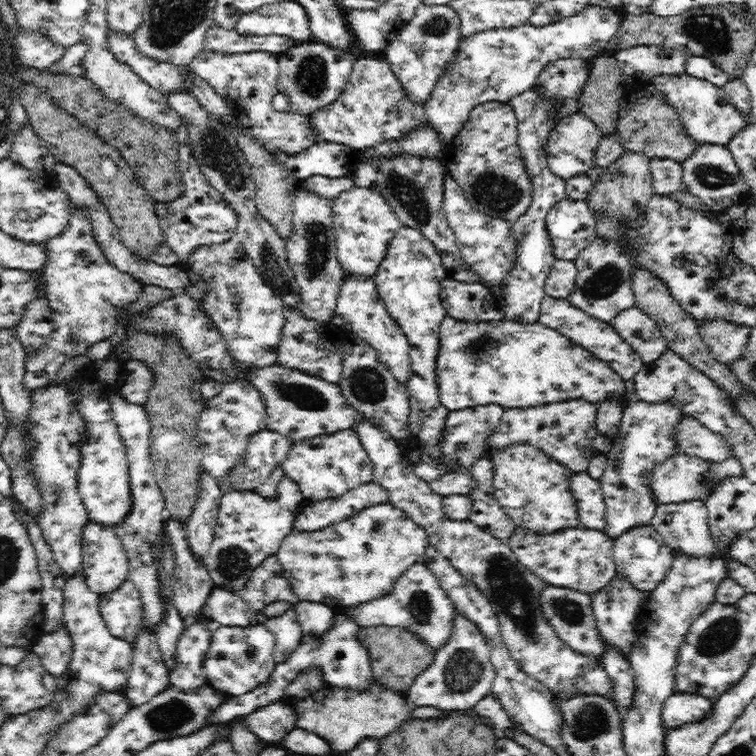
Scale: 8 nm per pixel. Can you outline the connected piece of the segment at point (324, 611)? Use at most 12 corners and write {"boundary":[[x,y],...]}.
{"boundary":[[298,601],[302,632],[321,637],[338,611],[316,601]]}

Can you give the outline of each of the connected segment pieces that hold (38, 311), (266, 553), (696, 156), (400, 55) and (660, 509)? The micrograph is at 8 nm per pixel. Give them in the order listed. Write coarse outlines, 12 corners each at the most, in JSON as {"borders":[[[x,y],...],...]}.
{"borders":[[[45,296],[16,328],[27,354],[47,342],[54,312]],[[284,476],[270,498],[219,499],[202,562],[239,592],[281,548],[306,498]],[[699,143],[683,166],[686,191],[712,211],[747,198],[724,145]],[[422,3],[382,58],[424,105],[464,39],[450,3]],[[705,501],[658,504],[651,524],[672,549],[717,554]]]}

